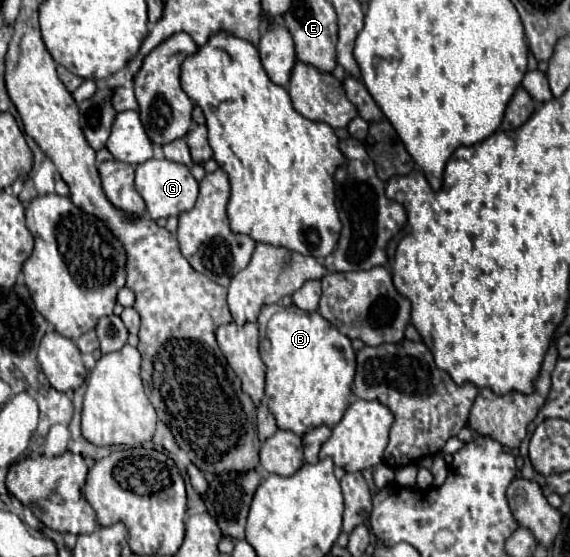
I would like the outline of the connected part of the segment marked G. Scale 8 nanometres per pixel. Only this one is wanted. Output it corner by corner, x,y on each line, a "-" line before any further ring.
148,159
136,167
136,191
142,195
148,215
152,219
160,219
190,211
198,197
198,181
182,163
174,163
168,159

